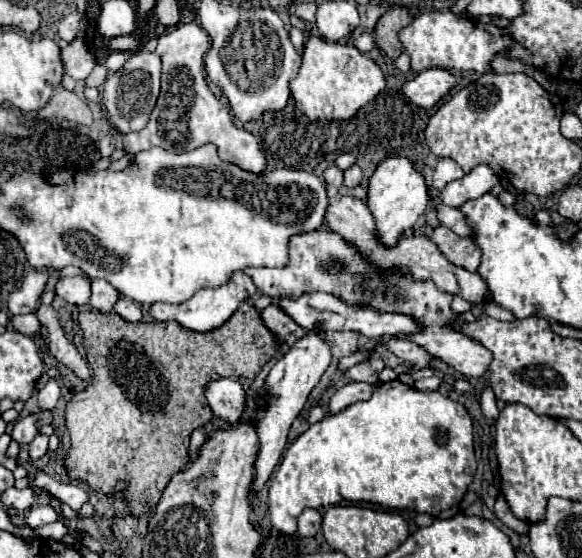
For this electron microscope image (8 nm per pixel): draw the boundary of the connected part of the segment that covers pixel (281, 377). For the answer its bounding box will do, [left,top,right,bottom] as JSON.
[252,328,332,492]

